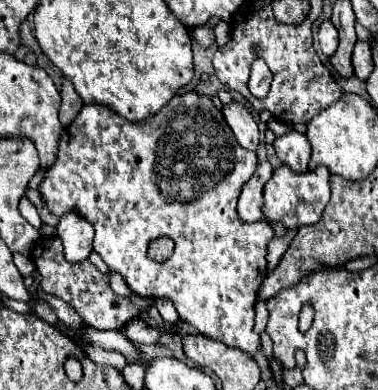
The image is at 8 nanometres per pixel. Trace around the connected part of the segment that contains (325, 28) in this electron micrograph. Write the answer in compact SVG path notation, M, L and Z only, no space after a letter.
M323 21L319 27L319 43L321 43L321 51L331 57L337 51L337 29L331 21Z

